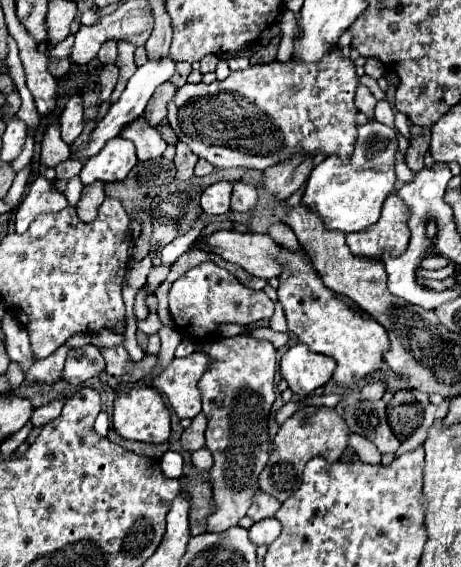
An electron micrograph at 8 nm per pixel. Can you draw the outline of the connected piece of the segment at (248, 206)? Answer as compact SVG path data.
M234 182L234 192L232 192L232 210L234 212L250 212L254 210L258 202L258 190L250 184Z

